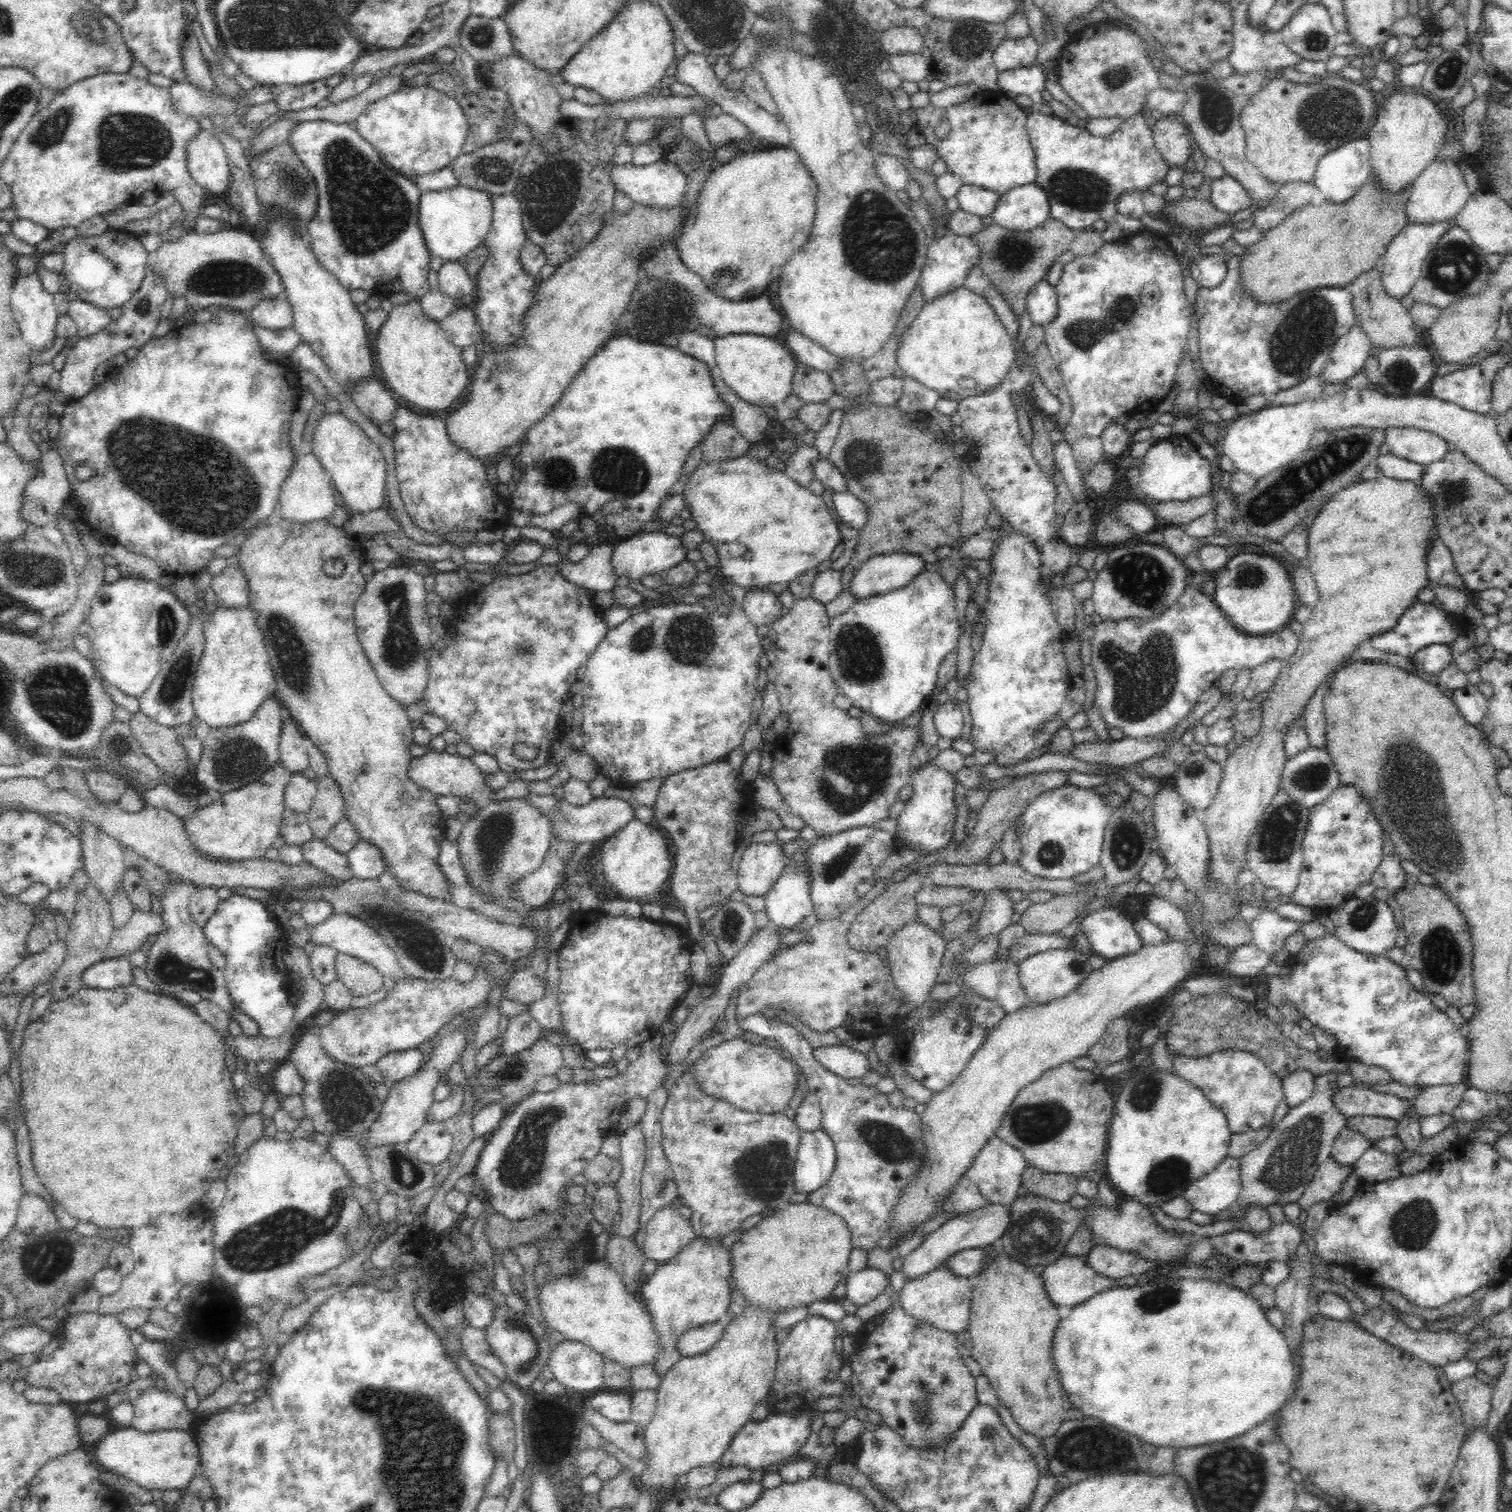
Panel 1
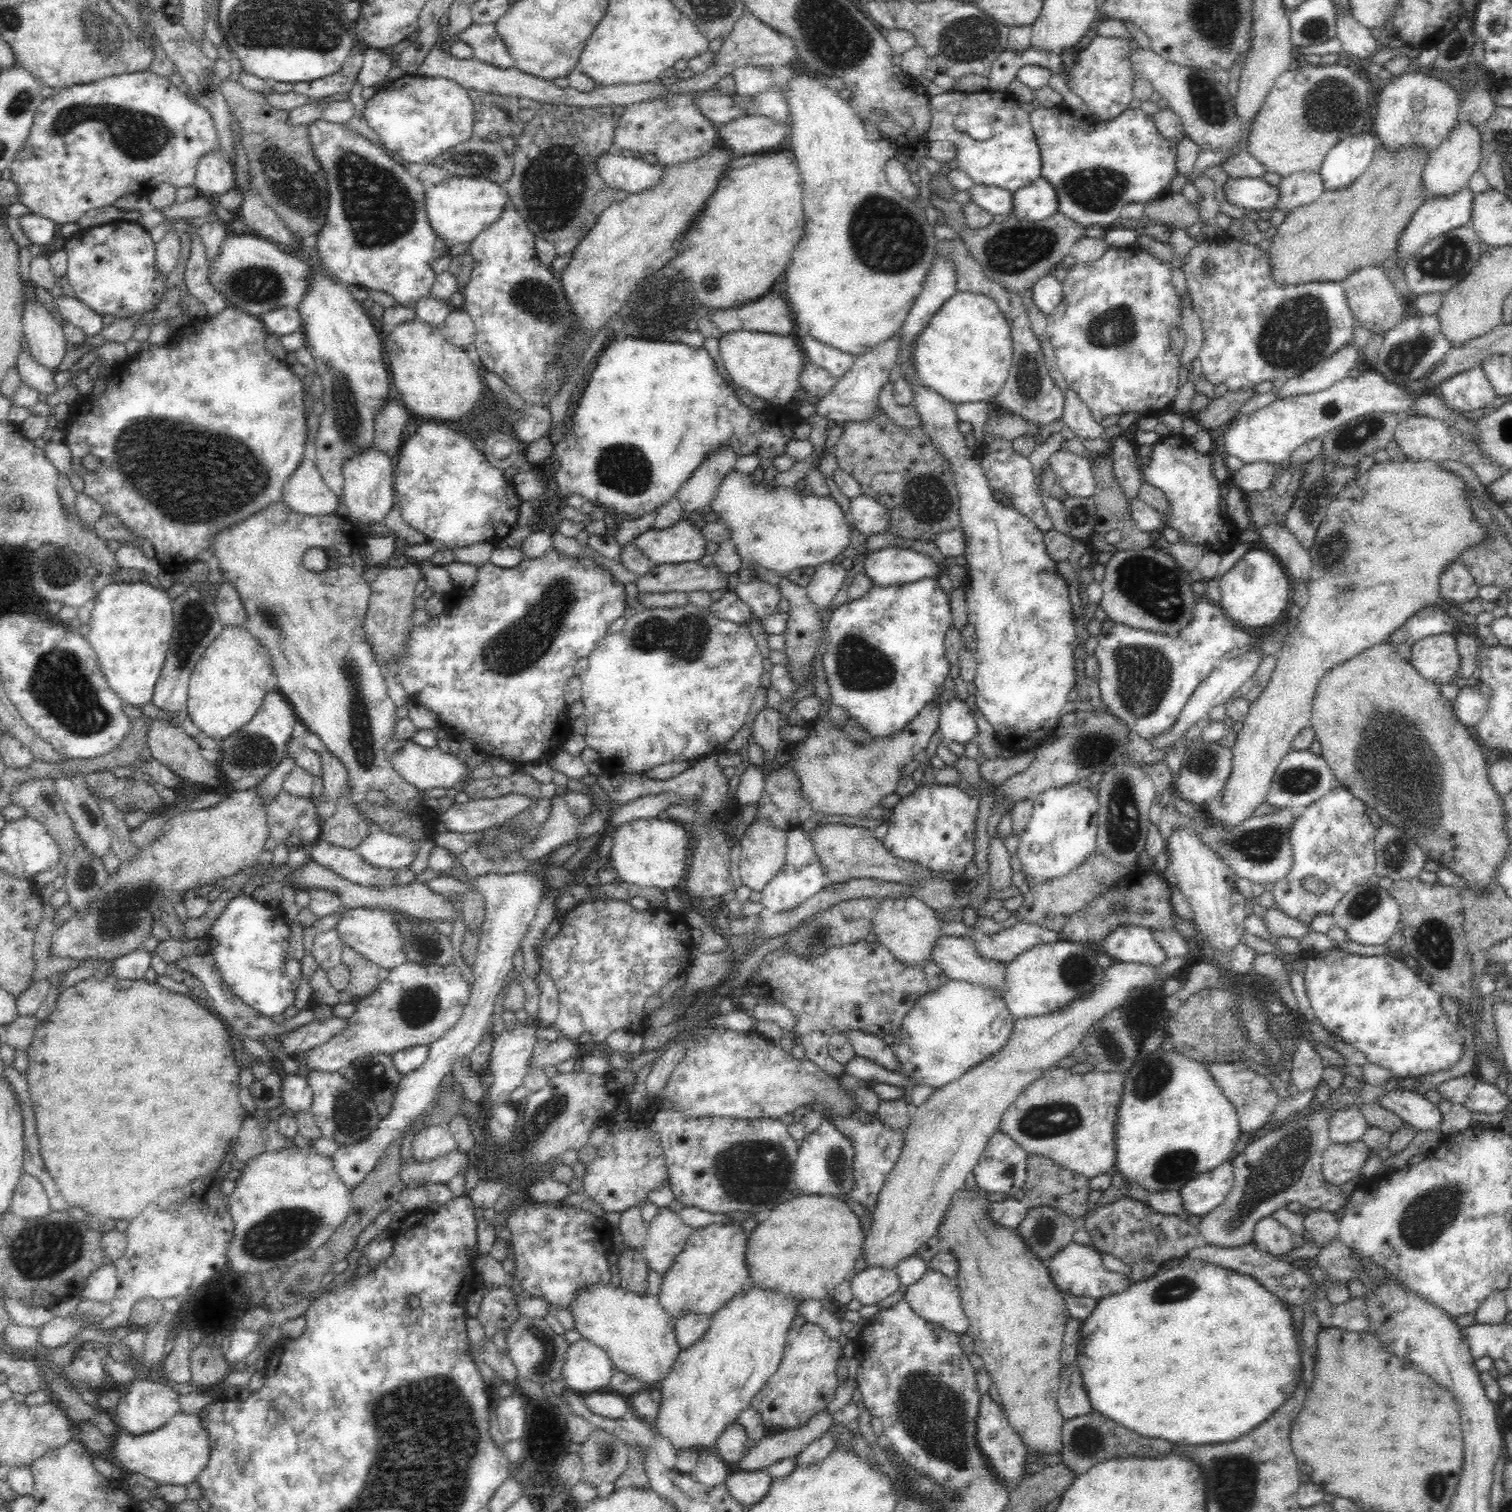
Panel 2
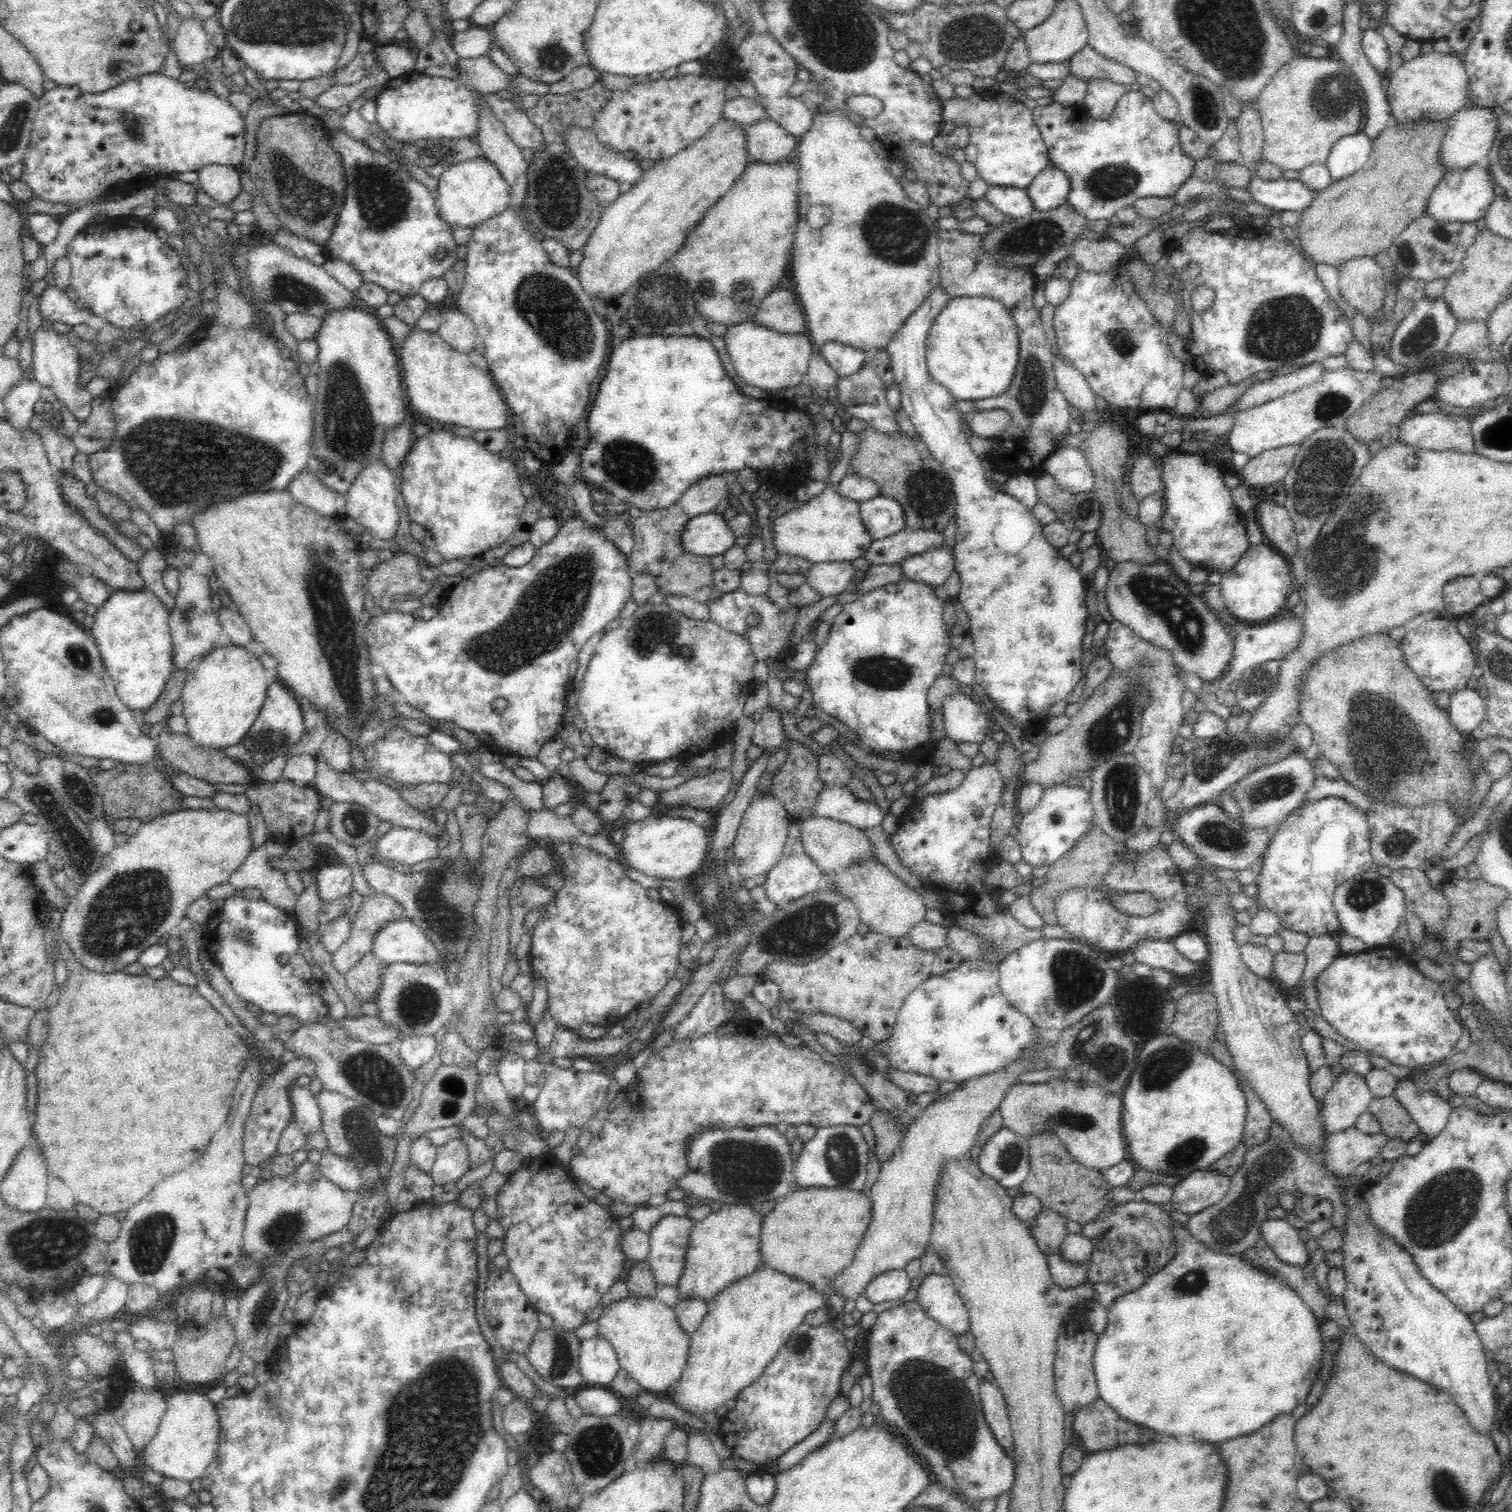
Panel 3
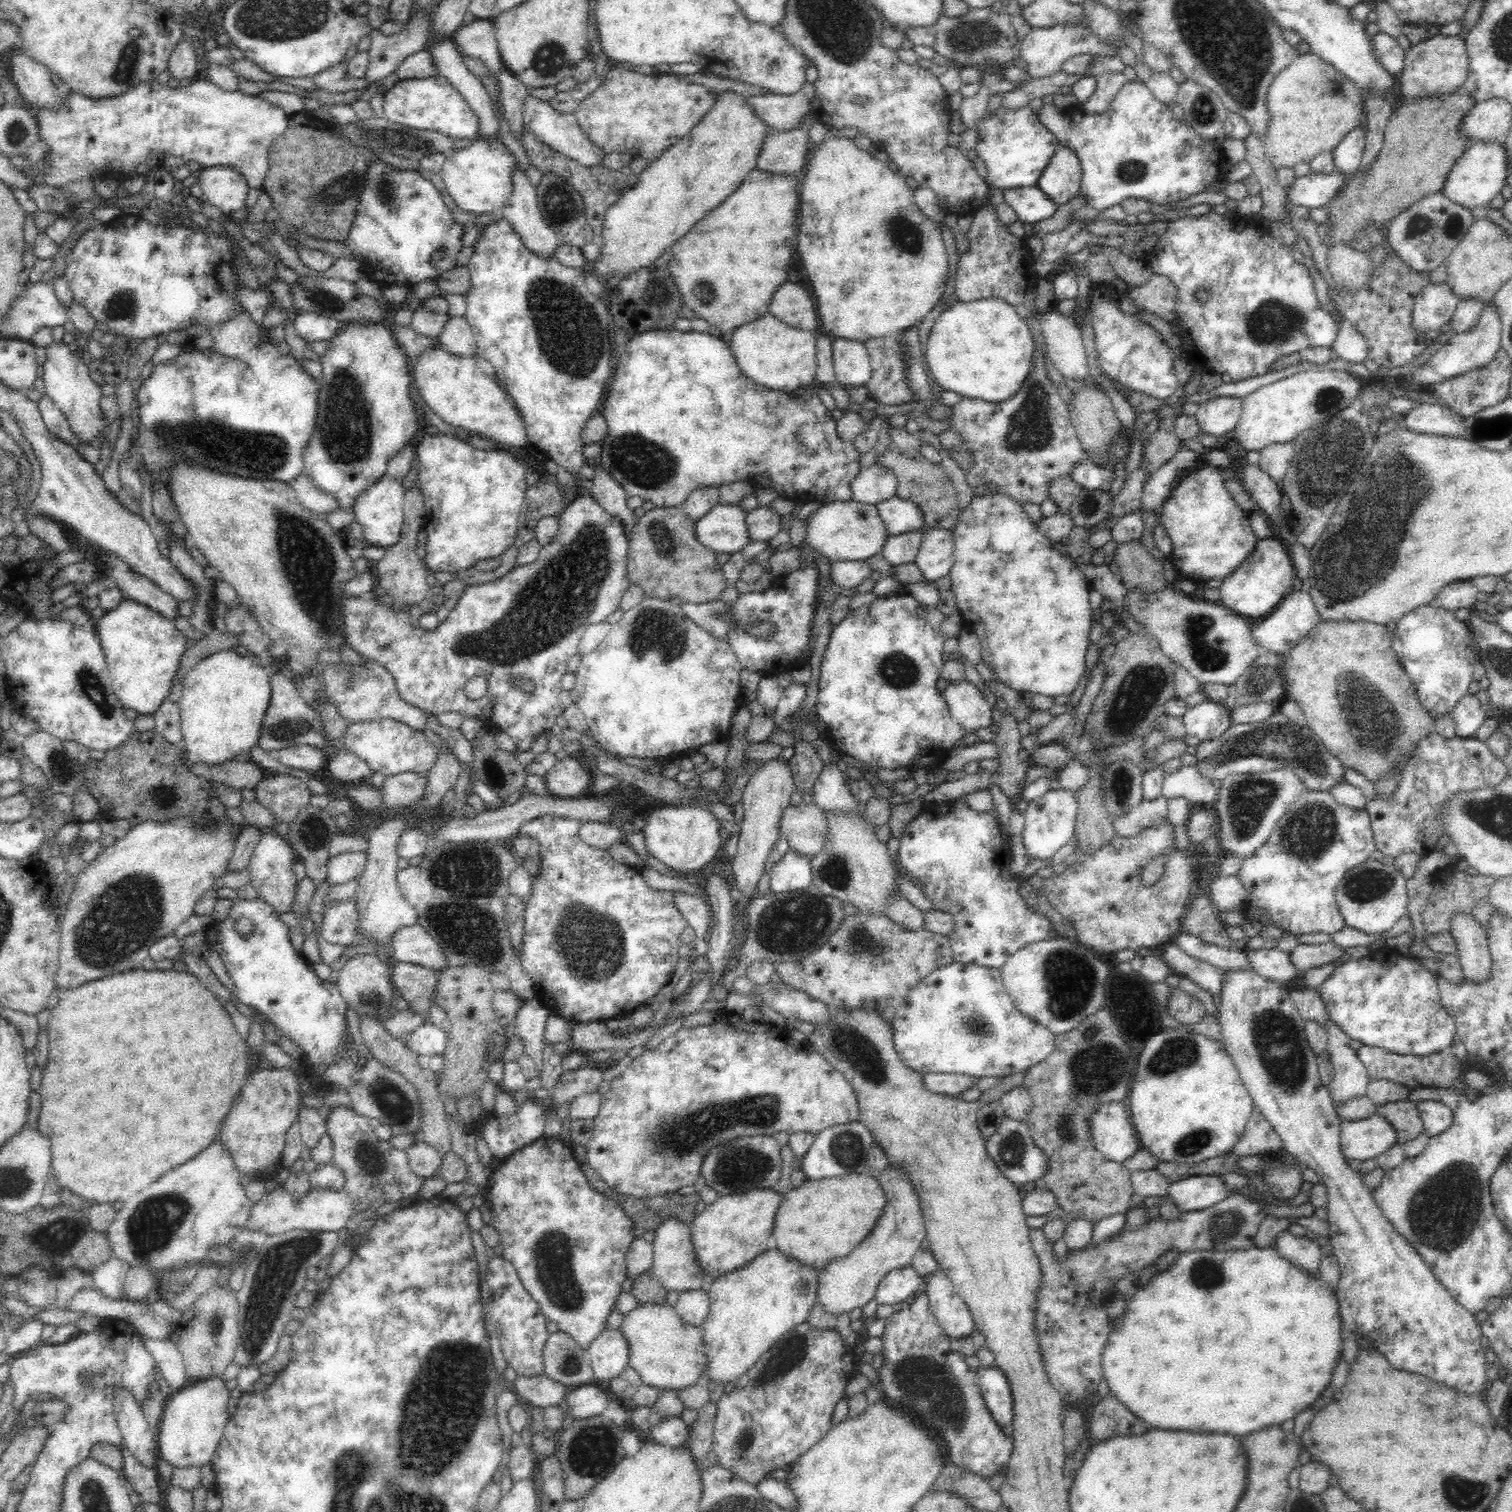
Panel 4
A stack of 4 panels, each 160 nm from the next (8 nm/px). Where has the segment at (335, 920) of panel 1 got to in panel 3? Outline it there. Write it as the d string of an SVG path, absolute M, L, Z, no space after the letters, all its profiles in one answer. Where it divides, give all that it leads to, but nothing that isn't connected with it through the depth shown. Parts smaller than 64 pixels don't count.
M398 918L382 926L372 938L370 952L387 965L444 961L424 931L406 918Z

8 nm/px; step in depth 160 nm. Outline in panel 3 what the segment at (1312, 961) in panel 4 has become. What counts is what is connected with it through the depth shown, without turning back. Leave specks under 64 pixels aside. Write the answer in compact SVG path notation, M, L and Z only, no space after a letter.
M1283 950L1281 953L1274 955L1272 976L1278 978L1282 988L1295 988L1303 977L1305 964L1305 951L1289 953Z

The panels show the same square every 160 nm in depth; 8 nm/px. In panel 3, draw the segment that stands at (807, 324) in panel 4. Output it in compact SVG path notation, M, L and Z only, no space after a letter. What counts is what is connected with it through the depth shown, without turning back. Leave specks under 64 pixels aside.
M774 290L749 316L748 321L781 333L806 333L806 318L795 292Z

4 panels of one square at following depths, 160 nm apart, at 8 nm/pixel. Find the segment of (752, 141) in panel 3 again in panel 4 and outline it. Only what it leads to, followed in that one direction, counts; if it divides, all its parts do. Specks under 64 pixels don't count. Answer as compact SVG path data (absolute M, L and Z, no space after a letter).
M808 113L803 127L790 128L790 130L769 127L762 140L757 168L766 172L783 172L796 177L800 172L804 172L806 154L808 154L808 130L815 121L813 114Z

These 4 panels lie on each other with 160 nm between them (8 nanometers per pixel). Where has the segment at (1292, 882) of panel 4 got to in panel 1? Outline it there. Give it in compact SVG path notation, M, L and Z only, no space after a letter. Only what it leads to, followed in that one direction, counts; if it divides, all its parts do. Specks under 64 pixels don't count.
M1340 785L1322 804L1311 807L1303 838L1303 861L1298 884L1291 894L1300 906L1308 906L1317 913L1330 912L1353 896L1354 890L1364 882L1370 883L1382 859L1383 830L1368 801L1351 785Z

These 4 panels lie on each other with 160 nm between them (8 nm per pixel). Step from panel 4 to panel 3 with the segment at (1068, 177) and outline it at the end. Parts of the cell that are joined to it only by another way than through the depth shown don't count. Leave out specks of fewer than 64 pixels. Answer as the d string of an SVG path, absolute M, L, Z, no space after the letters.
M1049 166L1027 186L1034 210L1052 210L1067 202L1068 177L1064 176L1062 170Z

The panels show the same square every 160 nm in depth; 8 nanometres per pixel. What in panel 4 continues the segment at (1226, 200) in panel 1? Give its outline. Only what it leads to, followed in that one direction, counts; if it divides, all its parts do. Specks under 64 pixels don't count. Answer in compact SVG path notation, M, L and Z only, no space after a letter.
M1309 172L1306 176L1294 178L1294 182L1284 189L1290 204L1308 209L1325 207L1326 202L1344 186L1344 180L1346 176L1338 172L1330 176Z

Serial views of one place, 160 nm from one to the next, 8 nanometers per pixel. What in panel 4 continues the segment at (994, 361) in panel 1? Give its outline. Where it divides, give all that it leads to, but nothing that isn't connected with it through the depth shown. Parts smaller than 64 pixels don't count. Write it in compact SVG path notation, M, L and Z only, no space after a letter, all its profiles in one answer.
M1000 298L954 302L940 313L925 344L925 358L932 380L942 388L968 398L1002 402L1018 392L1032 362L1032 333L1016 310Z

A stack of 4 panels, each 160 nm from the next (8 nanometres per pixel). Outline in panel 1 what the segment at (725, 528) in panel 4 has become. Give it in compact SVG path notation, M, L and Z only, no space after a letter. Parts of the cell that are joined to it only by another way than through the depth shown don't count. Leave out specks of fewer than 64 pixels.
M639 532L627 539L623 538L615 546L610 556L611 566L616 574L617 581L620 581L621 585L628 585L629 581L642 582L644 576L654 576L654 574L677 566L685 560L686 554L687 551L678 536L668 536L668 534L662 534L662 532L650 532L650 534Z

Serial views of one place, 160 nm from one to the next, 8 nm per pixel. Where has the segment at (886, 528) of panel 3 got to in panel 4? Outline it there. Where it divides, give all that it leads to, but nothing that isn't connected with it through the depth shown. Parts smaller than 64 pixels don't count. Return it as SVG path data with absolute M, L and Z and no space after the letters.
M892 496L877 502L874 506L882 519L887 535L900 535L926 528L923 524L922 512L910 500L901 500L898 496Z

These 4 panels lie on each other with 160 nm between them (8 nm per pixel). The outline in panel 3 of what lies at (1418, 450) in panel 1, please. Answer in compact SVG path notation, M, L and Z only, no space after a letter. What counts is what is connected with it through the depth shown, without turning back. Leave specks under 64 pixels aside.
M1441 410L1406 416L1399 424L1399 441L1424 451L1477 454L1470 421Z

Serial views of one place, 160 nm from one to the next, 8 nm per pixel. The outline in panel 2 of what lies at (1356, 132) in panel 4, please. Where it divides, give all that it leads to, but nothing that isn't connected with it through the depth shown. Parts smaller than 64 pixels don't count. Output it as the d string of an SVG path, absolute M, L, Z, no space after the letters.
M1367 132L1334 144L1319 171L1325 190L1340 190L1354 183L1372 163L1377 146L1378 139Z

